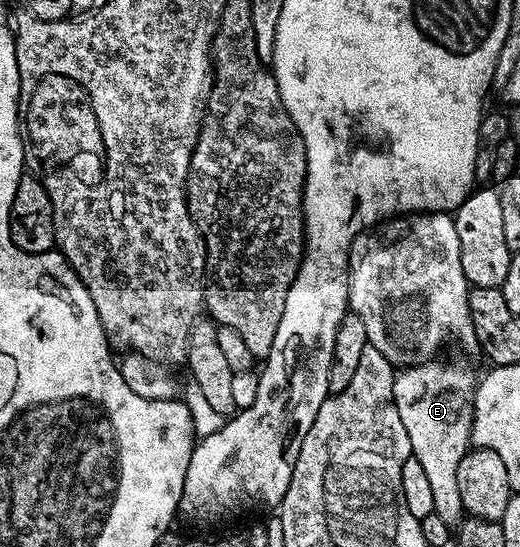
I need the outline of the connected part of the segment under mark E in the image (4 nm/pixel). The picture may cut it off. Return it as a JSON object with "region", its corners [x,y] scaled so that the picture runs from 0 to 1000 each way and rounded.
{"region":[[[850,654],[819,658],[813,665],[796,665],[769,675],[756,689],[756,733],[760,750],[767,750],[767,764],[783,784],[783,801],[790,801],[792,839],[813,852],[821,867],[821,881],[829,888],[829,903],[837,909],[833,936],[852,947],[867,962],[885,960],[890,931],[883,910],[883,845],[890,845],[894,828],[906,817],[910,795],[910,718],[913,693],[887,665],[862,665]]]}

